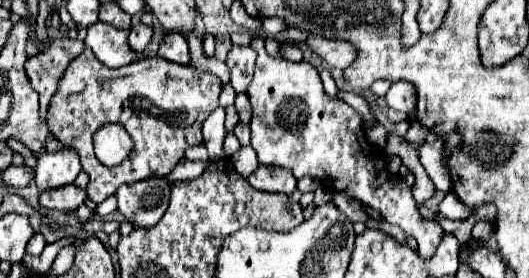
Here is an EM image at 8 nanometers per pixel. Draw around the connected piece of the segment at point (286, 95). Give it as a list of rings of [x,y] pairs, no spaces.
[[[255,37],[251,41],[251,47],[257,51],[257,63],[255,63],[255,75],[253,81],[247,87],[247,95],[253,107],[253,117],[251,117],[251,145],[257,153],[257,159],[261,165],[277,165],[289,169],[297,179],[311,175],[313,179],[319,179],[323,187],[329,191],[343,191],[349,197],[373,207],[375,211],[381,213],[381,217],[387,223],[399,225],[405,235],[415,237],[419,243],[419,257],[431,259],[435,255],[435,249],[439,247],[445,231],[439,223],[427,221],[419,215],[417,203],[411,195],[411,189],[405,183],[391,183],[389,171],[385,169],[385,155],[377,153],[377,157],[371,155],[371,147],[365,141],[365,131],[359,113],[349,107],[343,101],[333,101],[323,89],[323,83],[319,79],[319,73],[313,65],[301,61],[293,63],[289,59],[273,59],[265,51],[265,41],[261,37]]]

